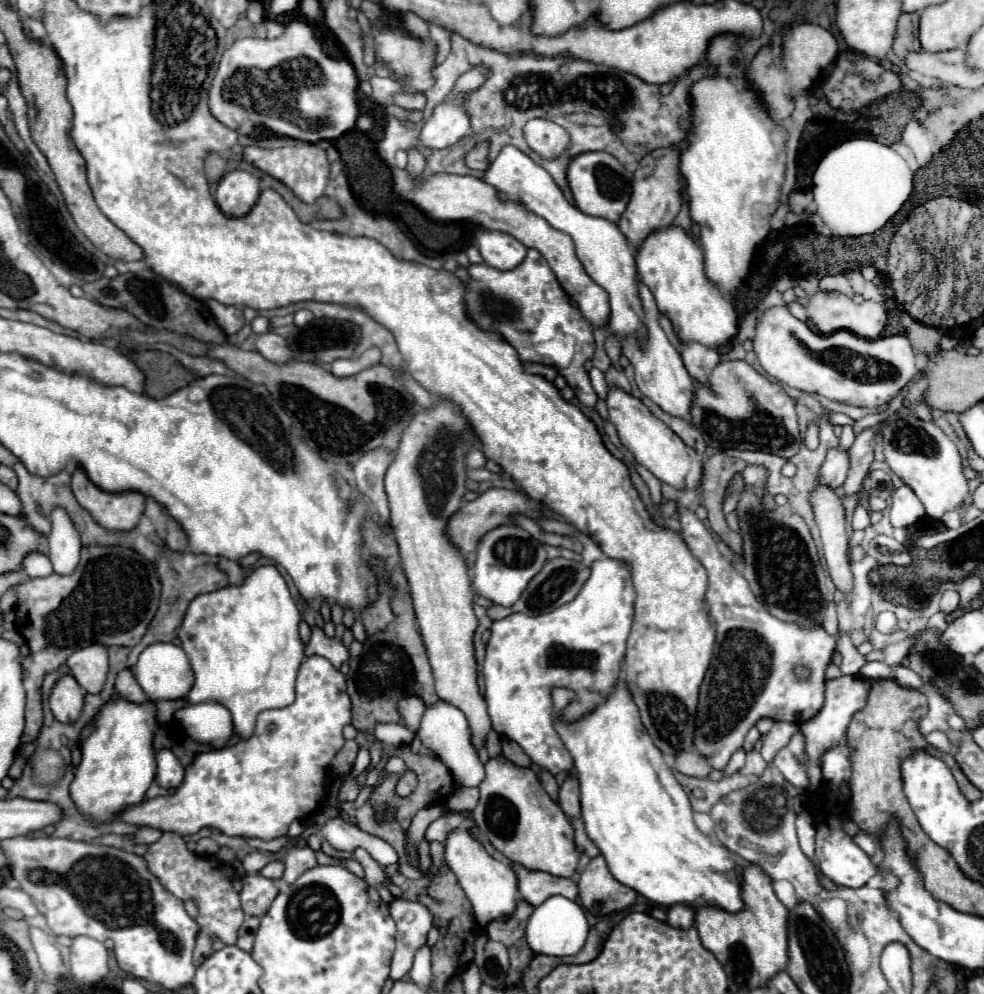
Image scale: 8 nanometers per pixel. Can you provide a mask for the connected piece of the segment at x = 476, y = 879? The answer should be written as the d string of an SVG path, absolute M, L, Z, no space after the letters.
M457 829L447 837L445 861L449 863L449 869L457 875L459 885L463 887L479 921L479 927L487 927L491 921L505 921L511 917L511 913L515 913L515 905L519 901L515 869L509 863L493 859L483 849L483 845L477 843L465 829Z

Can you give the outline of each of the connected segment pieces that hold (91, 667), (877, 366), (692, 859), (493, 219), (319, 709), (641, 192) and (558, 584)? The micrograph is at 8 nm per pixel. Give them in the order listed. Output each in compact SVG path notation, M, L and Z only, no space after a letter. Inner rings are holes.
M89 645L85 649L79 649L67 659L67 667L87 693L97 695L101 693L107 681L109 671L107 649L103 645Z
M787 307L765 311L757 323L753 351L761 367L777 381L853 407L881 407L919 375L915 353L905 335L865 339L845 329L831 335L817 335L803 321L795 319Z
M617 685L613 695L581 721L573 725L555 721L555 729L575 761L575 771L581 783L581 815L587 835L599 847L617 881L661 907L679 903L693 909L717 907L727 913L739 913L743 909L743 867L739 857L727 847L711 843L711 839L695 827L687 793L677 783L673 771L663 759L663 753L653 745L641 725L637 705L631 701L631 695L623 685Z
M439 173L429 179L425 179L419 187L413 191L413 203L425 209L433 215L437 221L475 221L475 225L483 229L493 231L505 231L519 239L525 247L537 249L557 275L561 287L571 297L571 301L581 309L583 317L593 325L605 325L609 317L609 299L603 287L599 287L583 269L581 261L575 255L575 247L571 237L565 233L559 233L557 229L551 229L547 221L541 217L535 217L535 213L527 213L519 201L503 201L491 185L487 185L483 179L477 179L473 175L447 175Z
M317 655L303 659L297 673L295 691L297 697L291 705L259 713L251 739L197 755L185 771L185 781L173 795L147 799L135 807L129 807L119 815L119 821L157 827L161 831L175 831L179 835L193 835L203 827L213 827L231 837L257 837L271 841L287 835L293 821L305 821L313 813L319 813L323 807L331 759L345 745L343 727L351 725L351 699L347 697L345 677L325 657Z
M675 147L671 149L655 149L649 155L645 155L635 171L633 177L633 193L631 201L617 221L621 233L627 237L629 245L639 251L641 243L655 231L665 229L673 223L675 215L681 209L681 177L679 177L679 151Z
M551 559L545 563L545 567L531 579L529 587L525 589L525 593L521 593L521 599L513 605L513 607L503 607L503 605L493 605L489 607L489 617L493 619L503 619L511 613L525 613L525 615L539 615L541 611L553 611L555 607L563 605L563 603L569 603L577 593L579 589L583 587L583 583L587 581L587 577L591 575L591 569L589 567L583 567L581 563L577 561L567 561L567 559ZM539 601L541 601L541 609L539 609Z

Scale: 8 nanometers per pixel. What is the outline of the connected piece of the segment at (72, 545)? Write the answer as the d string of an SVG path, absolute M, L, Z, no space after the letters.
M55 509L51 513L51 533L47 535L47 543L55 573L71 575L75 571L75 565L79 565L81 541L65 509Z

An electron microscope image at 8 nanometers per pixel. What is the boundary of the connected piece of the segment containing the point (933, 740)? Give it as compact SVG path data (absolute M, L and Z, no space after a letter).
M933 731L933 733L929 733L925 739L927 739L933 747L937 747L939 751L943 751L943 753L949 753L949 749L951 749L951 743L949 743L949 737L947 737L945 731Z

